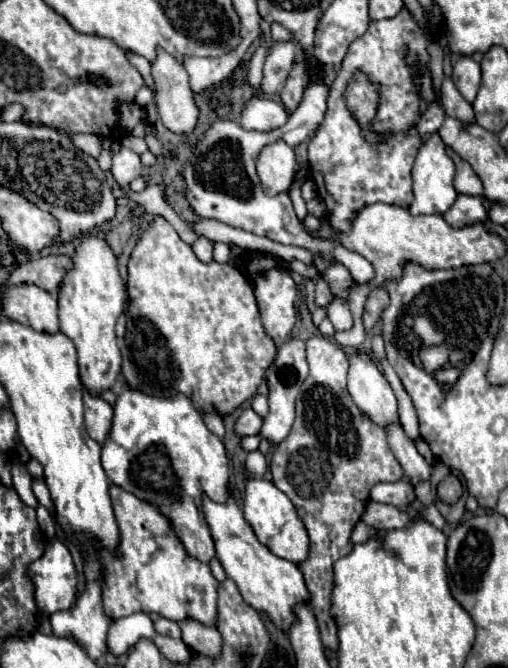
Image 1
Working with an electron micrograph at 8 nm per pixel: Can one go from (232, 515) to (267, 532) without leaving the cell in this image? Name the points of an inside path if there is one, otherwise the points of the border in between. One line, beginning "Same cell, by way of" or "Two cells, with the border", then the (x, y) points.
Two cells, with the border (242, 502), (244, 518), (252, 526), (252, 530), (254, 530), (258, 540), (265, 544), (266, 548), (274, 556), (289, 560), (298, 565)

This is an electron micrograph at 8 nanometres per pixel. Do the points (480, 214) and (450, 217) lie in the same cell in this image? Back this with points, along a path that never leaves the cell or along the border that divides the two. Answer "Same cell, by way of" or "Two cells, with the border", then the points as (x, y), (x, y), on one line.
Same cell, by way of (454, 217)

